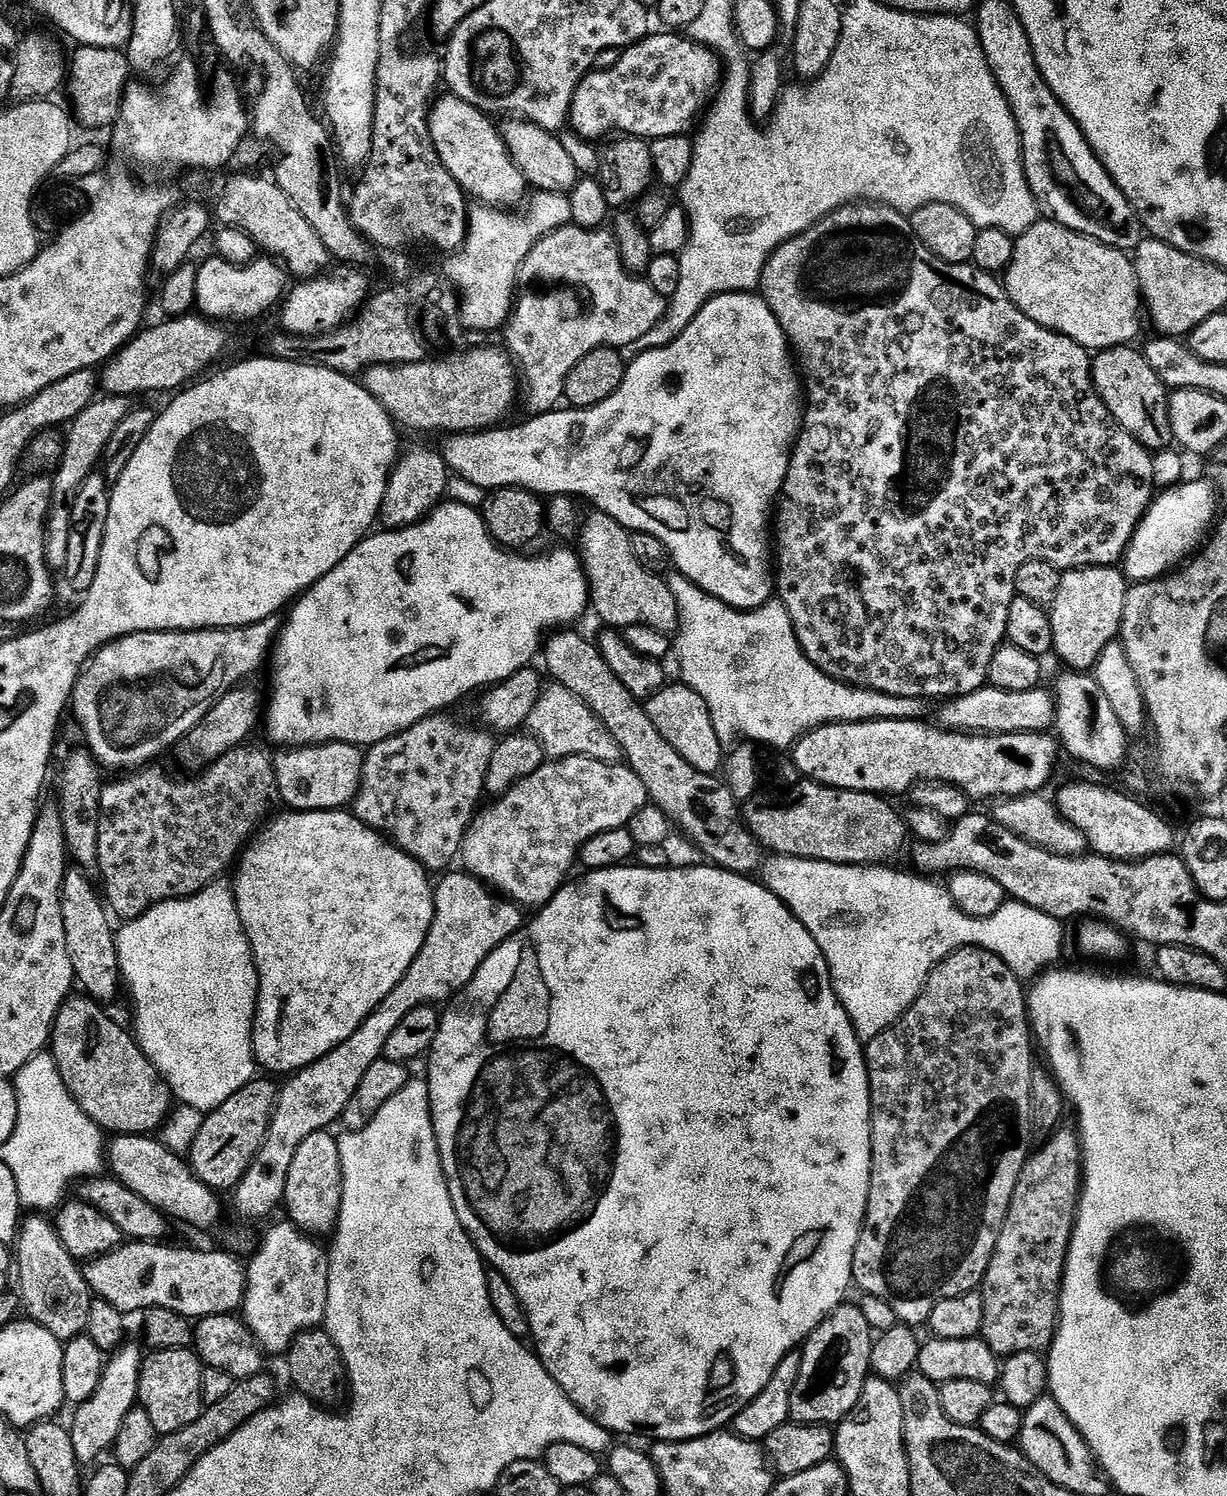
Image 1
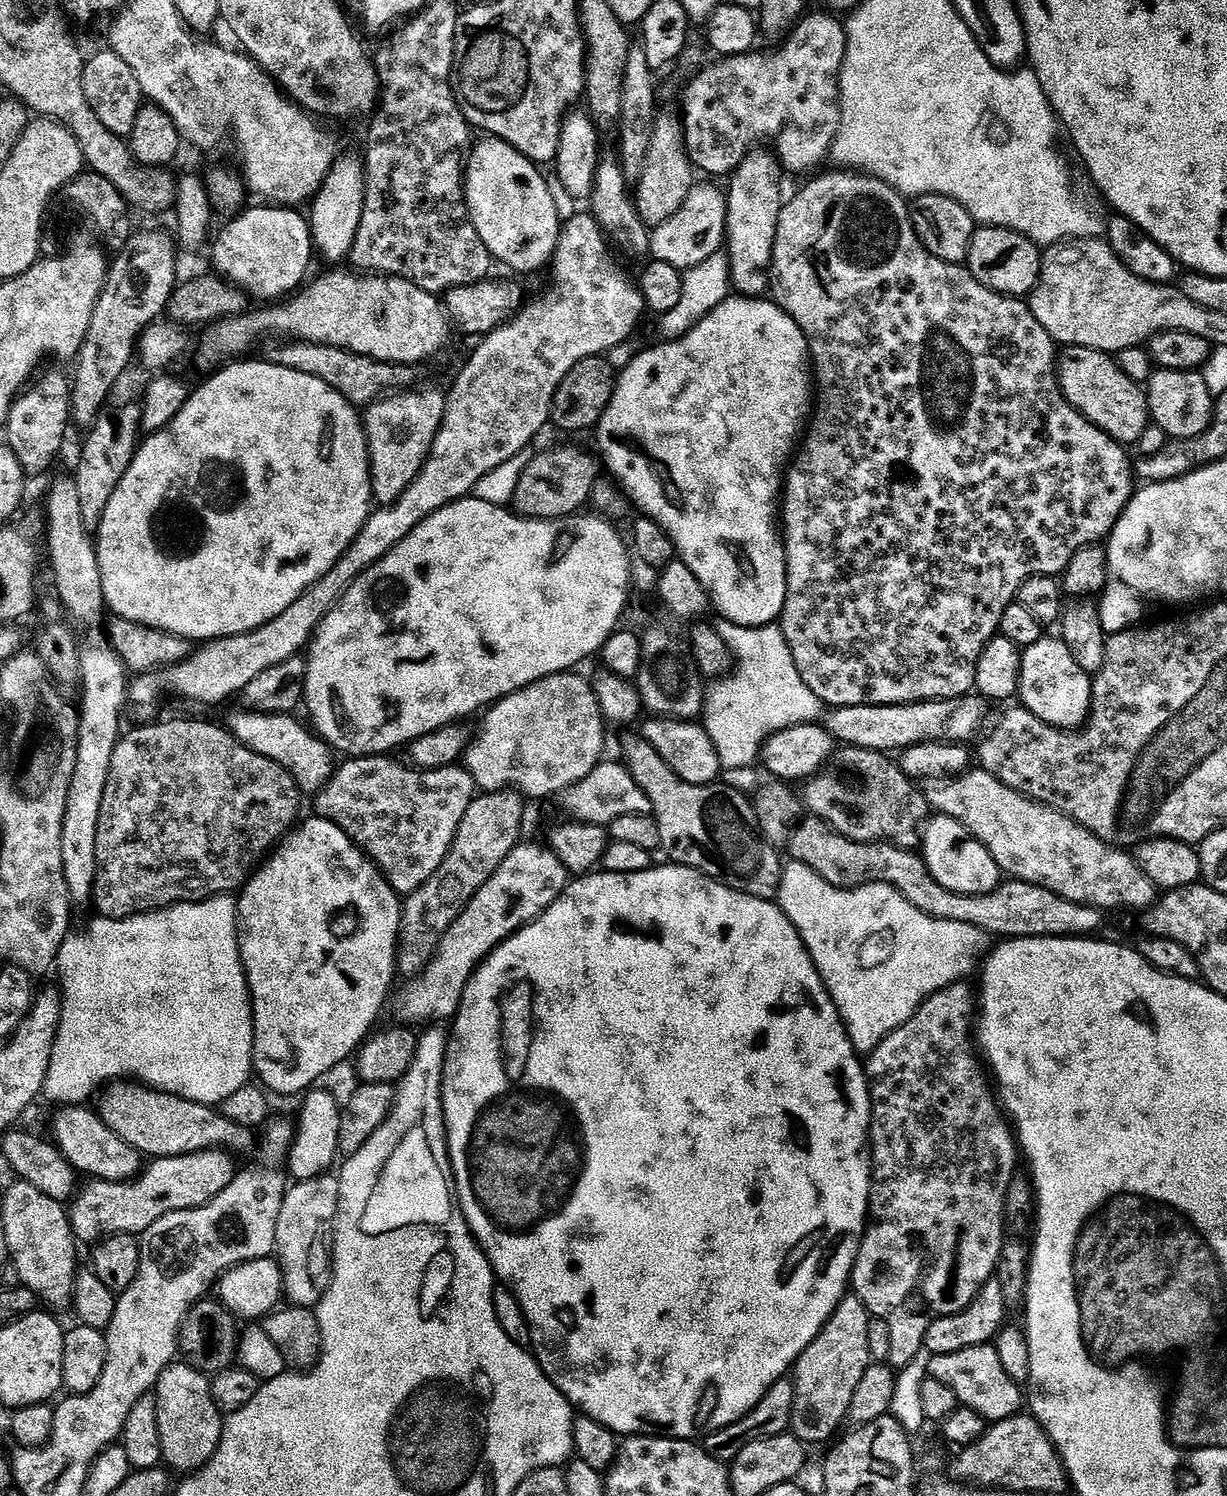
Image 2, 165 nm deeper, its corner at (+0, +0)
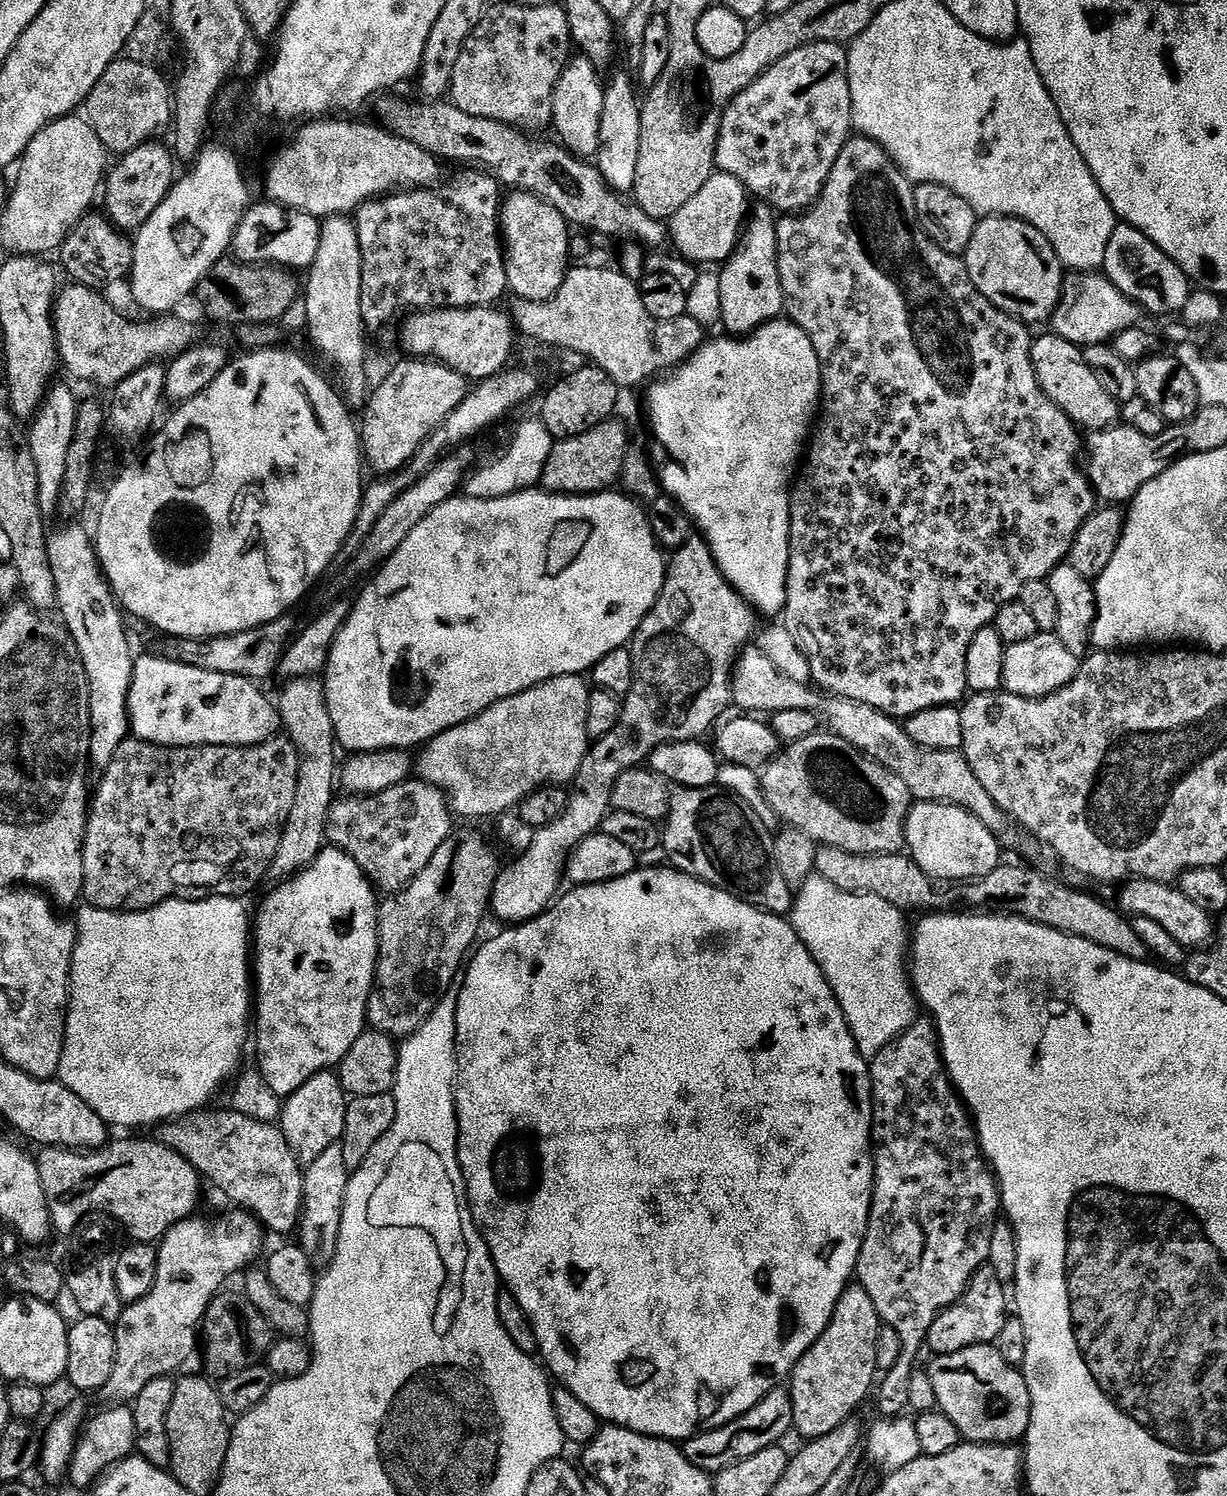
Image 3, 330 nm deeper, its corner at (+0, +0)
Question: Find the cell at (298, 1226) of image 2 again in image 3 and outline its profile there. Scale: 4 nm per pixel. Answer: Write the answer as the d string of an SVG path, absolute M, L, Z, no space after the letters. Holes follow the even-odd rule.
M340 1143L330 1146L330 1150L322 1153L322 1158L318 1158L312 1164L307 1165L303 1169L303 1175L304 1204L300 1212L298 1243L300 1249L306 1254L306 1258L310 1258L312 1267L317 1270L324 1270L332 1263L338 1246L344 1195L348 1189L348 1177L350 1175L342 1162Z

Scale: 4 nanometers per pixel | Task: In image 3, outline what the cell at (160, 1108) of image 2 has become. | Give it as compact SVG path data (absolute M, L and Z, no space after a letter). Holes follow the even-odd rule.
M234 1109L226 1112L208 1112L201 1110L189 1113L178 1121L173 1121L161 1127L159 1139L169 1148L178 1152L184 1160L190 1161L207 1181L208 1179L235 1204L253 1215L261 1225L276 1234L290 1234L297 1231L300 1222L300 1212L304 1204L304 1175L294 1158L285 1135L274 1124L262 1123L254 1118L236 1113Z

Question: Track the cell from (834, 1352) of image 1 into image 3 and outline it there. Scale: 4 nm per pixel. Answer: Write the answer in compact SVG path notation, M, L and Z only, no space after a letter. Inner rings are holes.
M859 1282L849 1283L834 1306L826 1330L808 1347L806 1354L802 1354L802 1358L790 1373L792 1427L797 1433L800 1431L804 1435L805 1441L817 1440L838 1430L845 1421L853 1417L852 1411L867 1398L868 1391L871 1388L873 1391L874 1381L878 1376L875 1364L875 1346L881 1327L882 1321L878 1310L874 1310L874 1302L871 1300L870 1294L866 1294L866 1290Z

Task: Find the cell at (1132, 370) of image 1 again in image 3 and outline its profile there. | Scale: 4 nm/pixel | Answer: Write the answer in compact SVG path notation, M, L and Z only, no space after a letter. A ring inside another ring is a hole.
M1037 335L1032 342L1032 366L1041 390L1081 429L1099 430L1113 427L1119 421L1116 419L1122 412L1121 405L1117 404L1114 398L1110 398L1110 394L1106 394L1102 382L1098 382L1095 377L1094 370L1086 366L1083 351L1060 336L1047 335Z

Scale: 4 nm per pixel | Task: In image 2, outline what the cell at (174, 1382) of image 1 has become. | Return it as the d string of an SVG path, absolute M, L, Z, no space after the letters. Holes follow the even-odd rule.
M173 1362L166 1370L162 1370L154 1389L154 1395L158 1406L158 1438L162 1438L163 1463L169 1464L173 1468L171 1471L180 1472L179 1474L191 1474L206 1467L210 1458L214 1458L218 1450L225 1422L225 1417L214 1402L211 1379L205 1373L199 1372L197 1368L190 1367L189 1364Z

